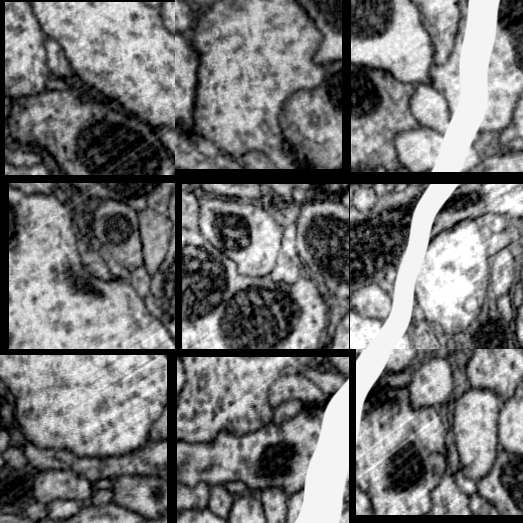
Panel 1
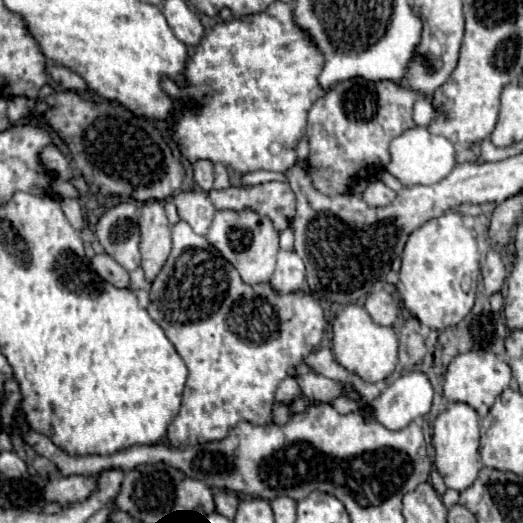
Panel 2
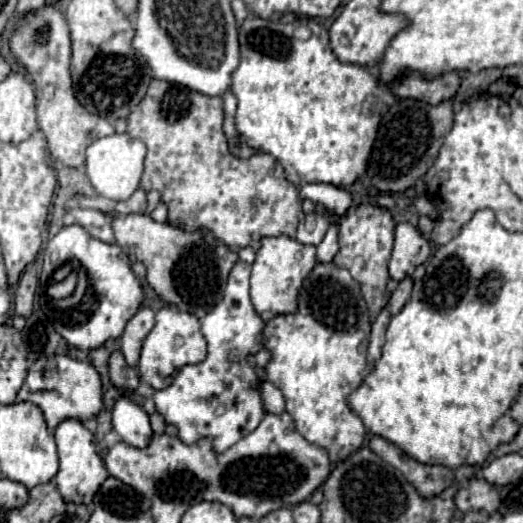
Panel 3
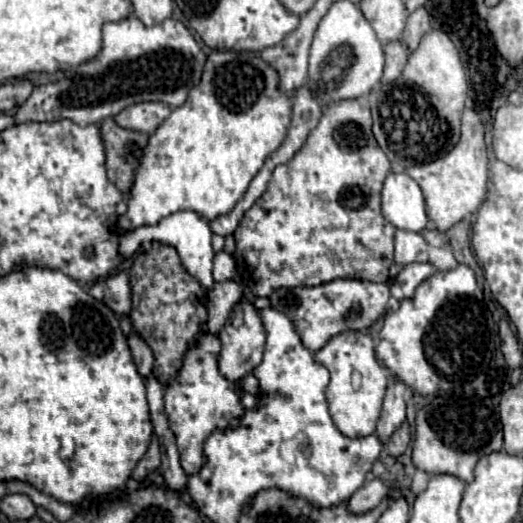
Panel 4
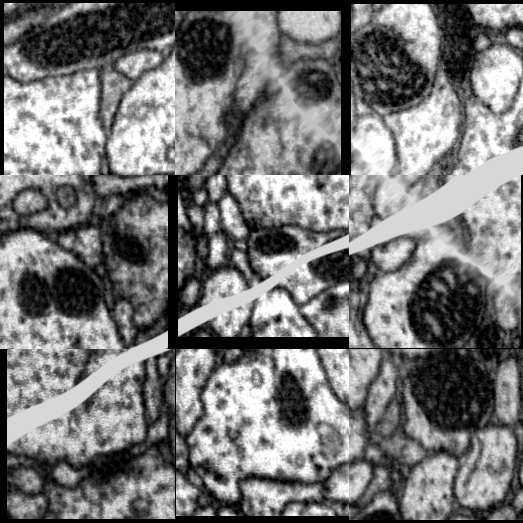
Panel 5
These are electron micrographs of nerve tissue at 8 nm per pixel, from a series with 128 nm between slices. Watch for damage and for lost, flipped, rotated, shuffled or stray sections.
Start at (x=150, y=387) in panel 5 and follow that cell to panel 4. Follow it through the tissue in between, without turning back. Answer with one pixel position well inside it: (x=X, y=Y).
(x=151, y=463)

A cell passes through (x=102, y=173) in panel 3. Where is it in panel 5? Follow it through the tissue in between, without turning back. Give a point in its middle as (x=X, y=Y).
(x=376, y=145)

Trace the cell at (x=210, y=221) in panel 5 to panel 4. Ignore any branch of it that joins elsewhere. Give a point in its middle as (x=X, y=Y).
(x=224, y=269)

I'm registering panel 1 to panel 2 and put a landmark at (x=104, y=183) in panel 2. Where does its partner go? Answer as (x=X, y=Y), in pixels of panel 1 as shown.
(x=103, y=189)

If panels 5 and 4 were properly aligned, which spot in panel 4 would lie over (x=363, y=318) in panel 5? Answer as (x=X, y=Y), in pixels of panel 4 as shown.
(x=372, y=360)

